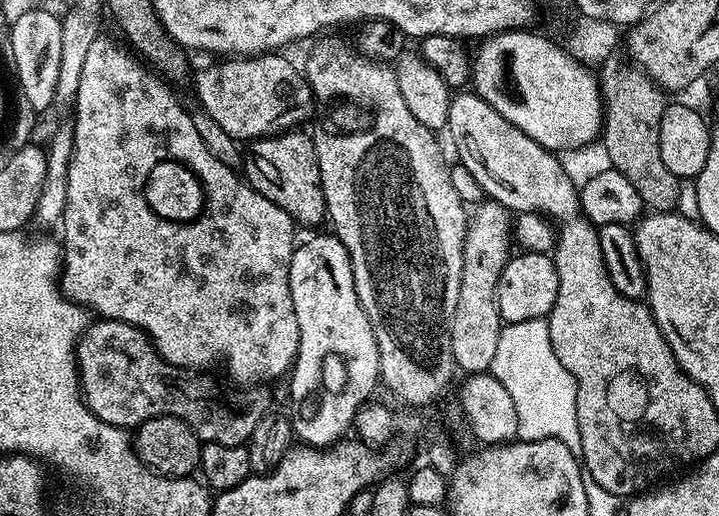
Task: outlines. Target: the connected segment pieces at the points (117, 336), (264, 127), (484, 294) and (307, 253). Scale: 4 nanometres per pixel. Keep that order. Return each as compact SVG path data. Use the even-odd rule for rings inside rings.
M93 319L76 344L76 366L80 369L80 391L84 405L98 418L102 418L102 422L110 422L125 430L135 429L150 418L173 416L186 421L202 442L222 446L244 446L247 445L250 434L254 434L254 426L258 426L258 422L269 411L270 392L267 387L252 386L247 390L236 390L240 392L232 392L227 396L223 386L215 384L208 377L211 375L197 374L195 371L167 364L156 353L148 335L142 329L126 322Z
M261 54L243 58L230 58L204 67L193 75L192 83L198 96L197 103L209 114L214 122L225 130L237 142L248 142L261 136L275 136L281 132L295 129L304 119L314 112L312 88L305 73L292 64L280 64L276 68L277 57L272 54Z
M495 202L475 205L464 239L462 286L458 294L458 306L454 306L454 318L450 322L452 363L459 371L461 368L461 373L487 372L492 367L502 327L500 311L496 305L496 287L513 252L509 209Z
M334 234L328 236L312 236L308 241L297 243L294 251L292 251L292 261L290 262L290 274L288 281L290 282L290 298L294 302L294 314L298 314L298 334L300 335L300 345L298 346L298 354L296 362L292 365L290 375L287 377L288 400L292 404L292 412L290 411L290 419L292 422L292 430L295 439L301 445L310 448L331 448L334 444L339 444L341 440L349 435L350 429L353 427L355 414L360 407L369 403L372 391L375 390L376 384L381 383L380 378L380 359L378 358L378 346L374 338L374 330L370 326L370 322L366 318L366 314L362 310L362 306L358 302L358 294L354 290L354 270L350 262L350 254L346 250L346 246L342 246L342 242Z

